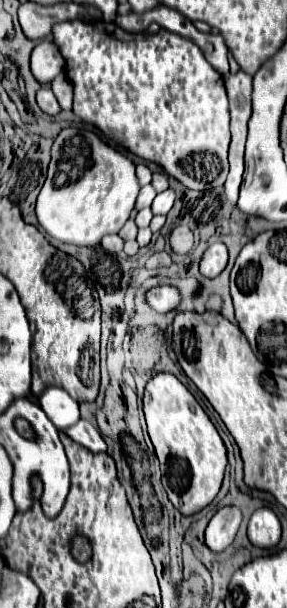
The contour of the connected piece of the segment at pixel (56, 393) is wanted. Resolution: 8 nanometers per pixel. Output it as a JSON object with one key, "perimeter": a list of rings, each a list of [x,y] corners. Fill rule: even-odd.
{"perimeter":[[[47,387],[39,395],[39,405],[45,411],[45,415],[51,419],[51,423],[57,429],[69,429],[79,421],[79,405],[77,401],[63,391],[61,387]]]}

